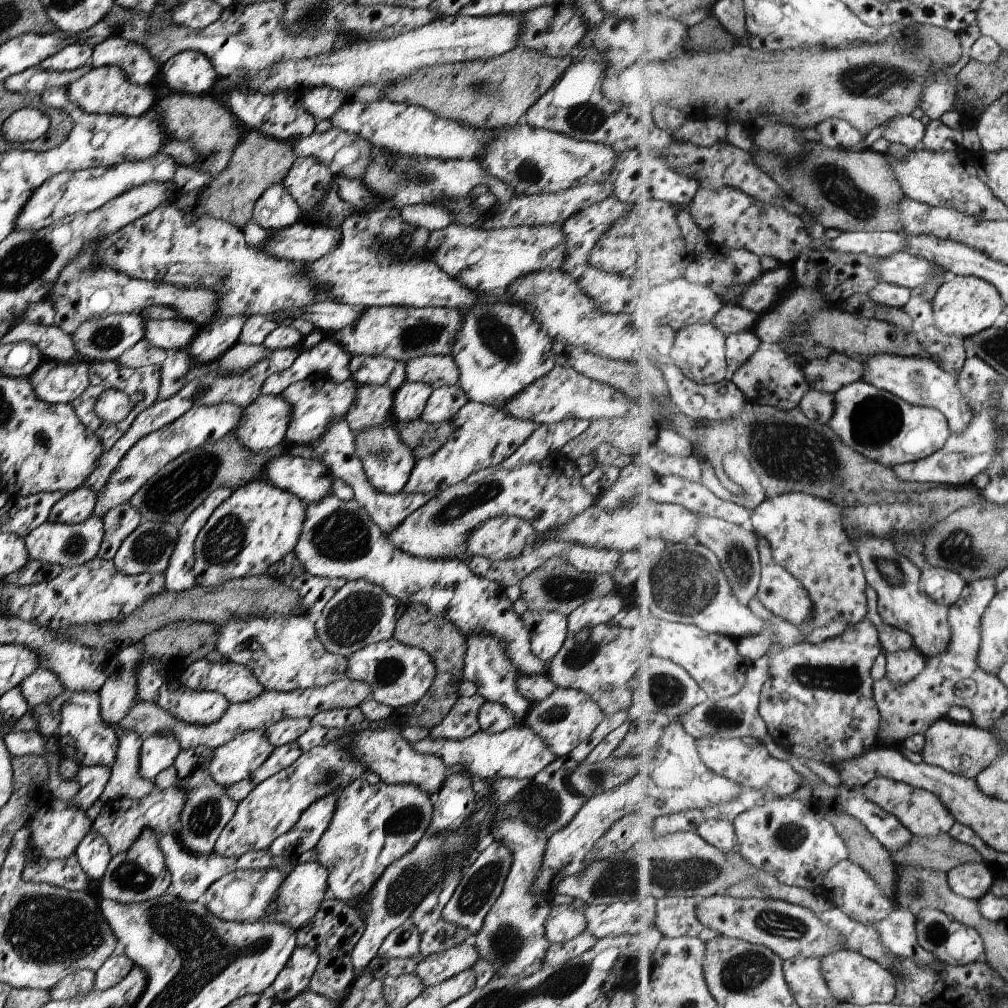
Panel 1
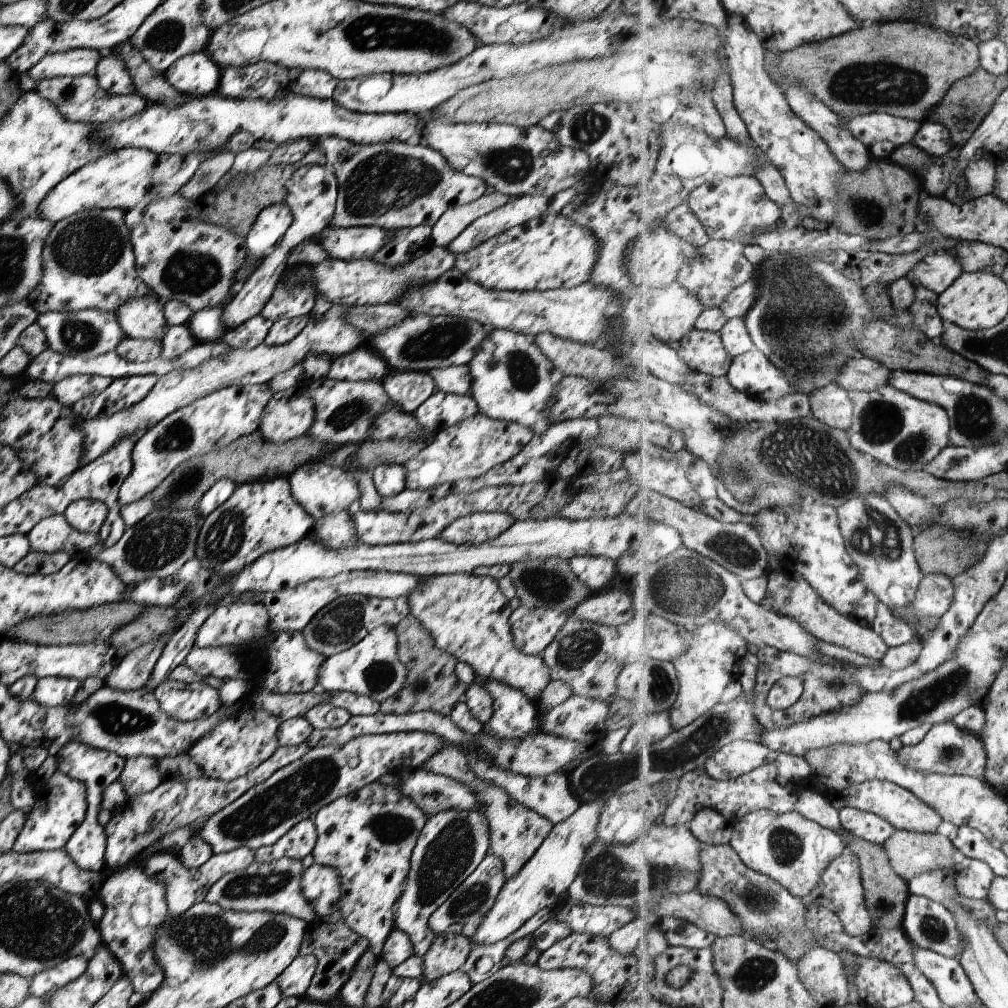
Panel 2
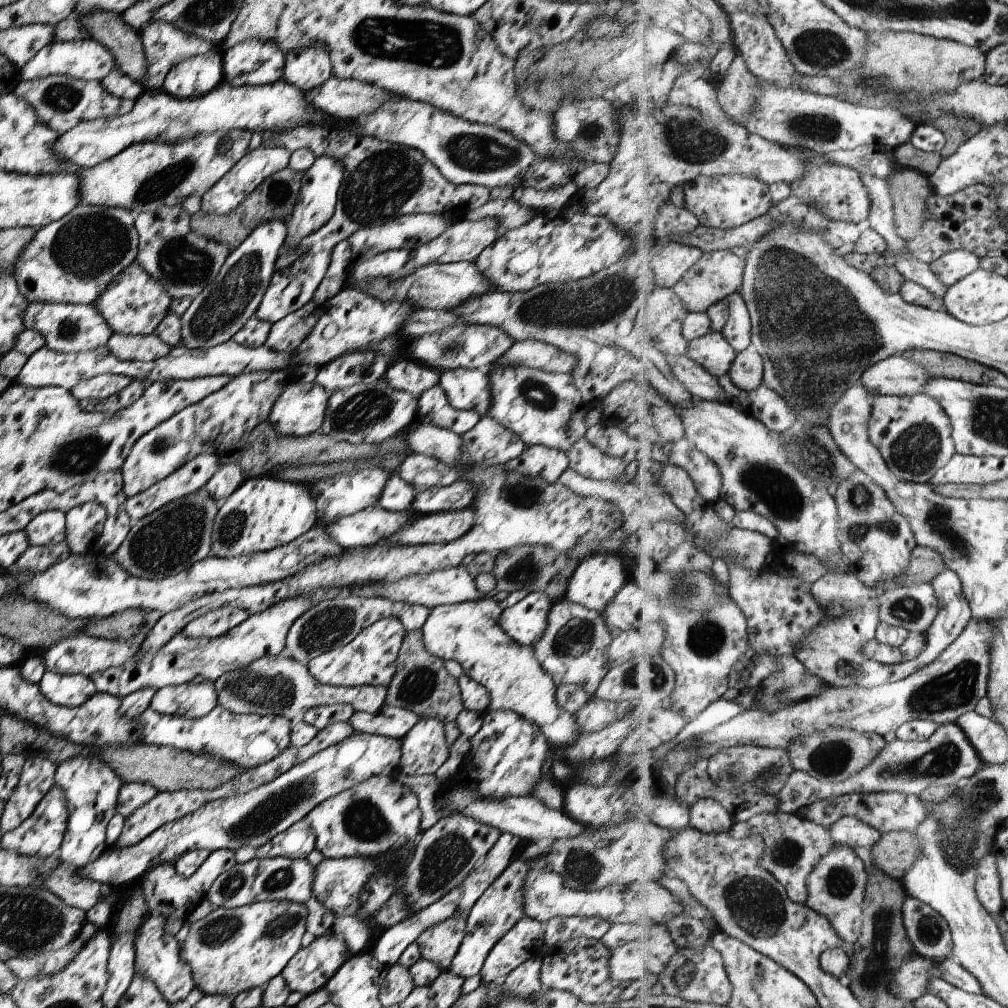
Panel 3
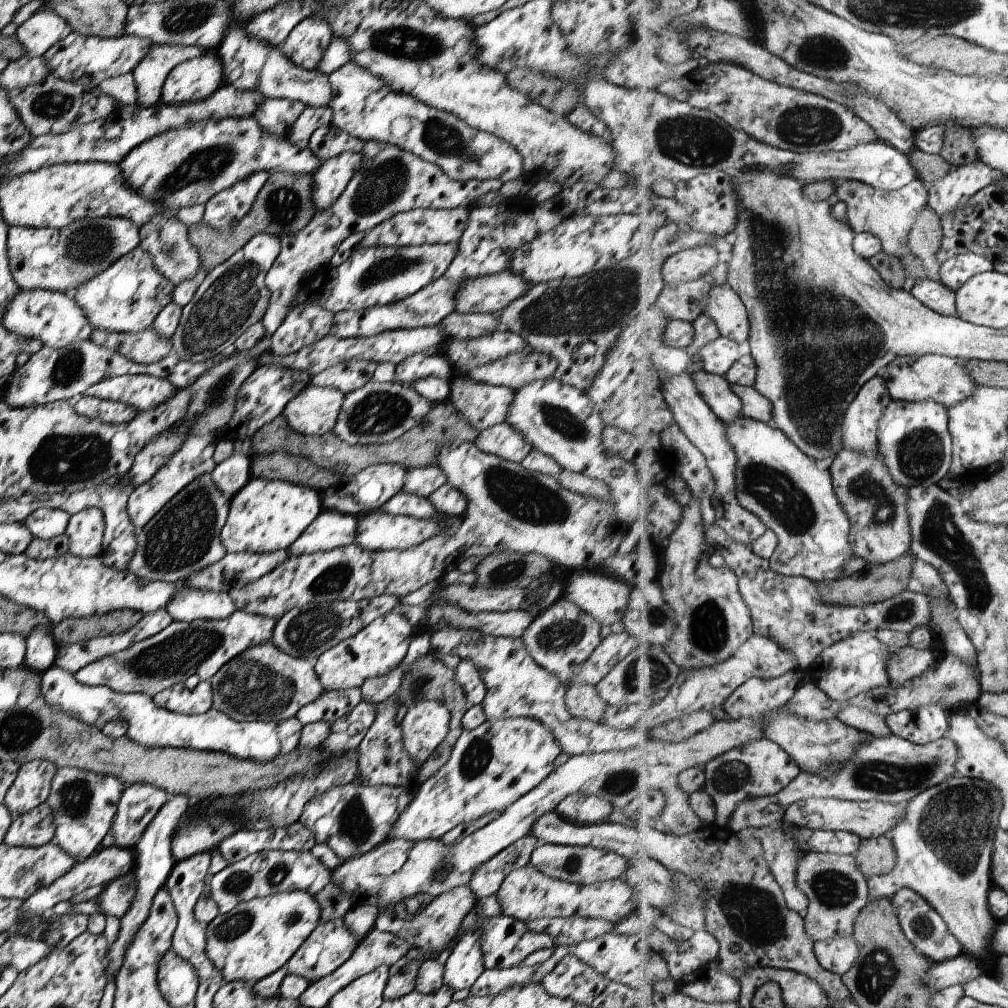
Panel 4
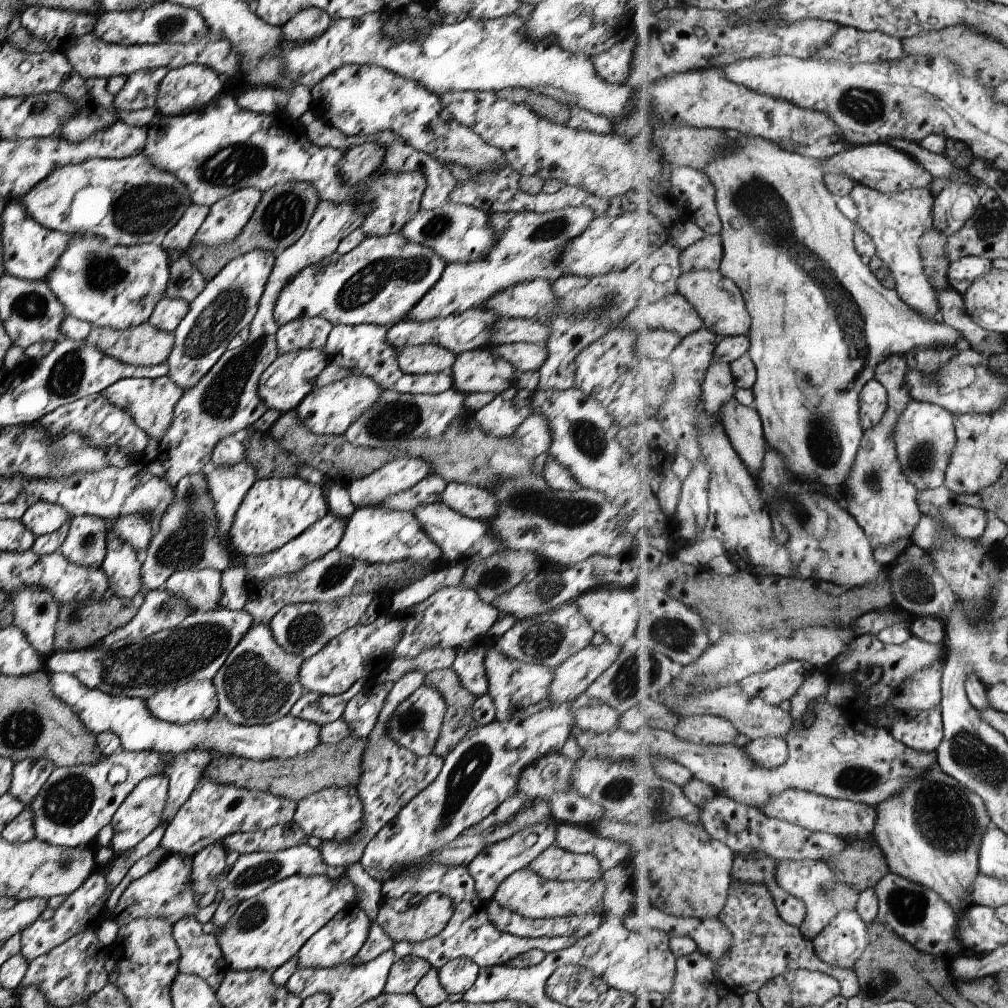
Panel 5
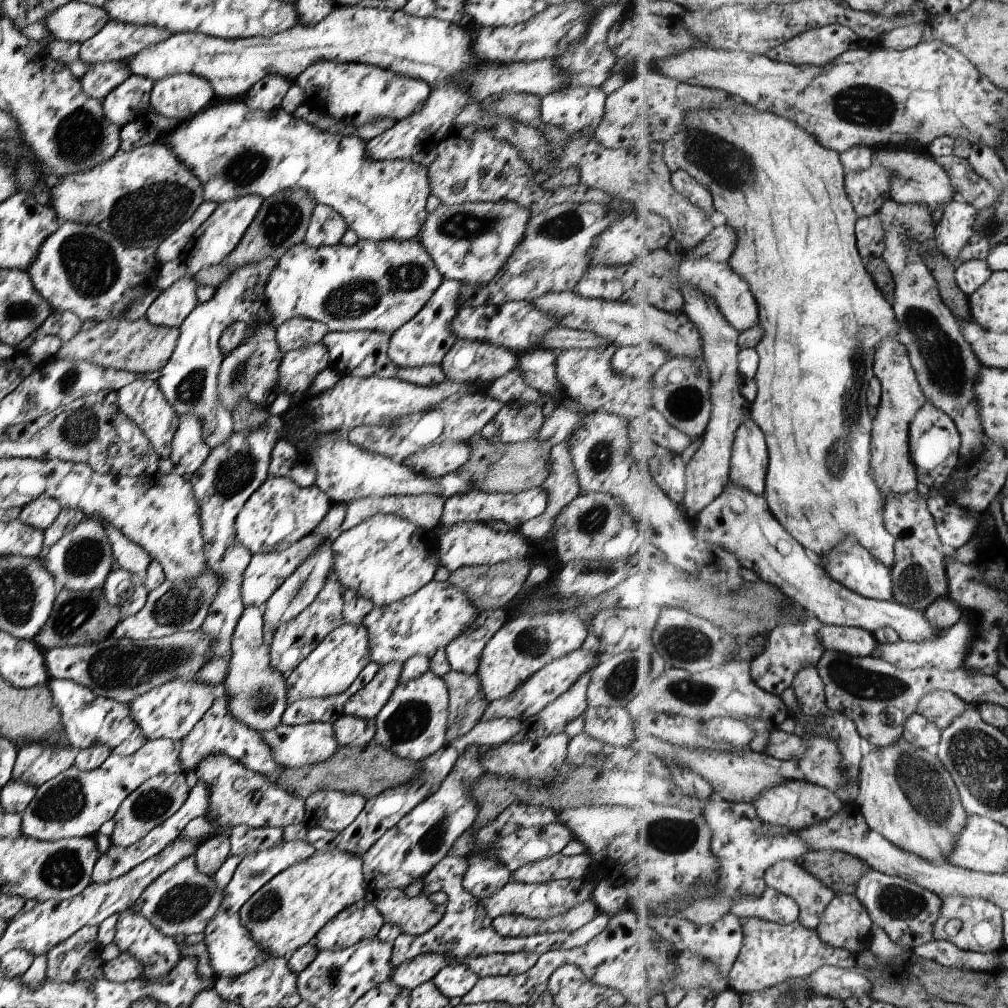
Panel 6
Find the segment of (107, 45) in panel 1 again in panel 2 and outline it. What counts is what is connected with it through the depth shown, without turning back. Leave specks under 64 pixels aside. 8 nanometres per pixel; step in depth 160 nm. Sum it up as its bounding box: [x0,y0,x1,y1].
[93,49,135,95]

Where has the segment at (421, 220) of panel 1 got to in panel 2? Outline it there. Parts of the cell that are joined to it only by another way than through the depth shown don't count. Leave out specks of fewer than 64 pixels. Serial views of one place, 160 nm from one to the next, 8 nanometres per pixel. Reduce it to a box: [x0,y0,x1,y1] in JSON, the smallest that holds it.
[430,194,511,248]

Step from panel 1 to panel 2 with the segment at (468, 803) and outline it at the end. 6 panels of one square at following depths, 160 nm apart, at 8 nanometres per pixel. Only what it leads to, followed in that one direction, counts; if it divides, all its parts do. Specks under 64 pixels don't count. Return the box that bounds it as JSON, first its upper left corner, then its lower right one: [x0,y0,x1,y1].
[393,809,488,958]

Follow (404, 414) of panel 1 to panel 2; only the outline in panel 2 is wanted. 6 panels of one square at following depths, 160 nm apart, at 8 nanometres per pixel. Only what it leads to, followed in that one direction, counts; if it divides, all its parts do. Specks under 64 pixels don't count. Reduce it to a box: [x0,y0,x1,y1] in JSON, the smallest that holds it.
[381,370,435,415]

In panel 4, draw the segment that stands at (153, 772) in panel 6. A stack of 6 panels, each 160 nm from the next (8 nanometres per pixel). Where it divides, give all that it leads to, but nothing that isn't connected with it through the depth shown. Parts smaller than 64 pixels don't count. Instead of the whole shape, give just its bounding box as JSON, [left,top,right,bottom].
[45,767,124,862]

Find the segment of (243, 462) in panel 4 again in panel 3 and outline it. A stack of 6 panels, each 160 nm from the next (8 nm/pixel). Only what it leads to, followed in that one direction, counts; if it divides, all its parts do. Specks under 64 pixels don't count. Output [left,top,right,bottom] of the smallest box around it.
[203,463,243,506]

